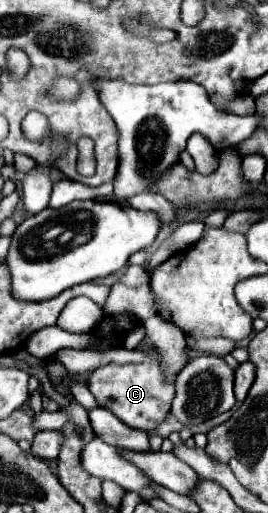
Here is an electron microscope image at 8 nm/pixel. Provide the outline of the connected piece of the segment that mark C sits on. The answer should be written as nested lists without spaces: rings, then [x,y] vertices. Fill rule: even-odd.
[[[148,359],[144,363],[130,363],[130,365],[110,363],[90,373],[88,389],[92,391],[96,401],[104,409],[110,409],[120,421],[140,431],[152,431],[164,421],[166,413],[170,411],[174,395],[174,377],[168,377],[162,371],[160,359]]]

